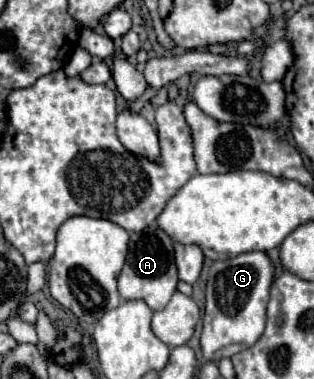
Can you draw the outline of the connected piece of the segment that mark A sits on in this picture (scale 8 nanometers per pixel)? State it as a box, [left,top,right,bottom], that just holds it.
[119,226,177,310]

